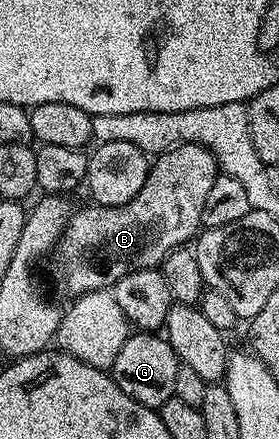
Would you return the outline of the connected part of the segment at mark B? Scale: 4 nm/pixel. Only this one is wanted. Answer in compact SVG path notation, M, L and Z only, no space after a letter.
M176 145L150 164L147 183L143 183L143 191L139 191L131 203L123 203L119 207L89 203L86 204L86 209L81 209L78 213L76 210L51 253L51 261L57 264L57 273L61 276L66 291L80 295L96 289L107 289L116 285L128 273L158 268L161 260L172 249L182 248L188 242L185 240L189 236L192 238L202 228L203 202L207 200L207 194L211 192L211 186L215 184L218 175L217 160L211 151L202 145Z

